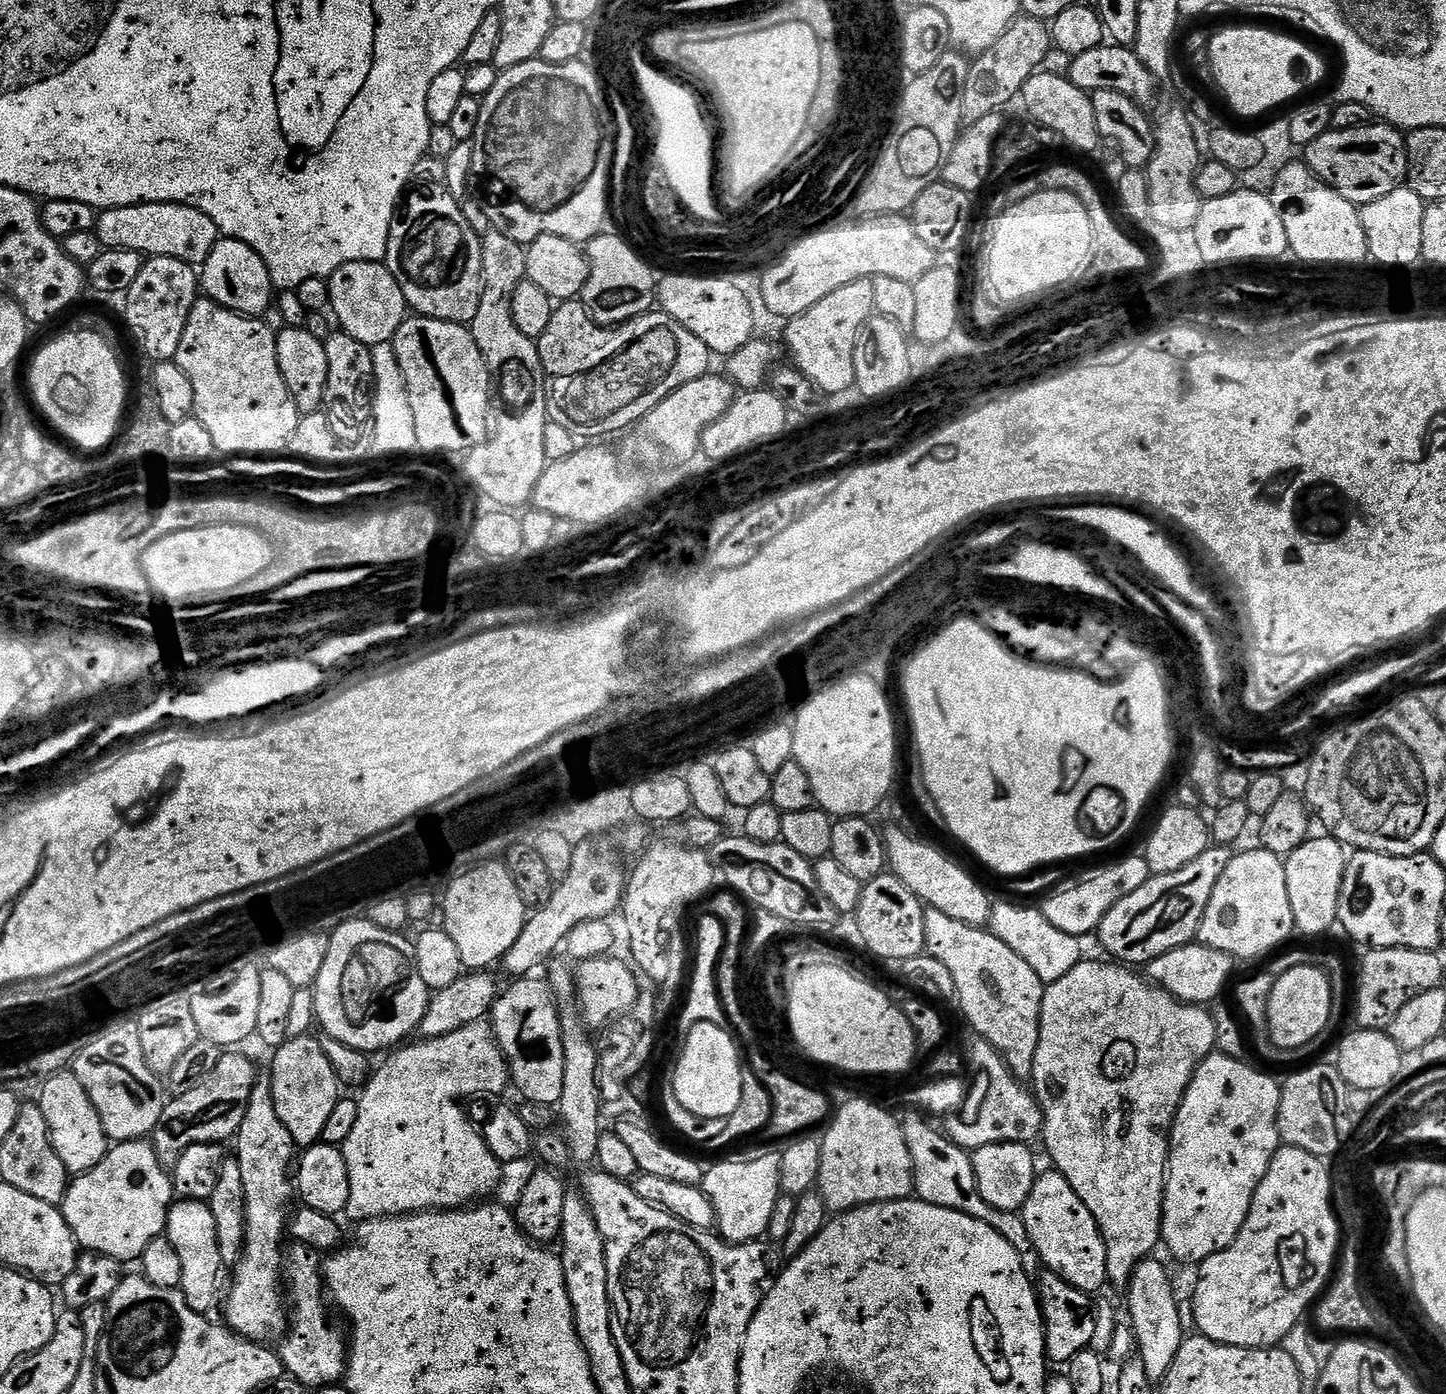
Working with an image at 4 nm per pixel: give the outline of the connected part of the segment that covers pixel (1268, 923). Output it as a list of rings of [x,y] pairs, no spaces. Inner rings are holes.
[[[1262,846],[1255,847],[1249,852],[1237,851],[1233,855],[1232,861],[1214,887],[1195,937],[1199,943],[1210,946],[1214,950],[1222,950],[1237,961],[1256,960],[1259,956],[1274,951],[1279,944],[1286,943],[1291,936],[1294,936],[1296,926],[1294,914],[1290,910],[1290,894],[1286,894],[1286,870],[1283,859],[1268,852]]]

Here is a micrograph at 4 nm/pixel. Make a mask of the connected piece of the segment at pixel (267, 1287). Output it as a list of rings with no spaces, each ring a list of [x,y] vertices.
[[[271,1083],[253,1084],[250,1102],[246,1106],[246,1118],[242,1118],[242,1126],[235,1134],[235,1144],[234,1159],[238,1166],[242,1166],[242,1186],[246,1190],[244,1251],[234,1265],[236,1273],[232,1276],[232,1289],[224,1304],[223,1319],[227,1327],[245,1340],[276,1342],[283,1337],[290,1323],[286,1300],[282,1295],[282,1269],[286,1229],[293,1207],[292,1196],[294,1200],[294,1180],[290,1169],[298,1149],[290,1138],[290,1130],[282,1126],[278,1110],[274,1110]]]

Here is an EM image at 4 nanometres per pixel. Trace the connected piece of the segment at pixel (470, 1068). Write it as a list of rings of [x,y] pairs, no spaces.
[[[484,1022],[467,1024],[462,1026],[462,1030],[454,1030],[454,1034],[446,1034],[442,1038],[434,1038],[433,1040],[421,1039],[420,1044],[412,1043],[408,1042],[397,1047],[389,1055],[393,1056],[377,1072],[375,1069],[371,1073],[368,1083],[363,1085],[362,1091],[359,1093],[358,1119],[354,1125],[353,1132],[350,1133],[350,1138],[346,1138],[346,1142],[342,1145],[346,1170],[350,1174],[350,1202],[346,1209],[346,1216],[349,1216],[352,1222],[379,1220],[385,1216],[406,1216],[413,1212],[434,1212],[437,1210],[466,1208],[473,1202],[480,1202],[491,1197],[488,1195],[500,1184],[501,1161],[497,1160],[496,1155],[489,1150],[481,1129],[479,1127],[475,1128],[468,1121],[467,1114],[460,1109],[460,1104],[456,1101],[462,1099],[463,1096],[476,1096],[479,1092],[500,1092],[504,1087],[509,1087],[508,1062],[505,1060],[504,1052],[500,1048],[491,1027]]]

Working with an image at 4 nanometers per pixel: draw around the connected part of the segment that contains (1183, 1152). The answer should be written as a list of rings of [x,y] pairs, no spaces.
[[[1213,1051],[1211,1056],[1206,1057],[1192,1076],[1192,1080],[1188,1083],[1186,1094],[1182,1098],[1180,1108],[1176,1112],[1176,1120],[1170,1129],[1170,1147],[1168,1149],[1168,1171],[1164,1181],[1164,1213],[1162,1214],[1162,1237],[1163,1247],[1172,1251],[1172,1256],[1176,1260],[1181,1260],[1184,1264],[1192,1264],[1198,1266],[1206,1258],[1210,1258],[1210,1254],[1218,1254],[1222,1250],[1226,1250],[1226,1246],[1230,1246],[1230,1242],[1234,1242],[1234,1238],[1238,1234],[1238,1230],[1242,1230],[1242,1222],[1246,1222],[1246,1214],[1250,1210],[1250,1202],[1254,1198],[1254,1194],[1258,1190],[1258,1186],[1262,1182],[1262,1178],[1266,1174],[1266,1170],[1270,1166],[1270,1162],[1274,1158],[1276,1149],[1281,1147],[1280,1127],[1276,1125],[1278,1118],[1278,1110],[1280,1109],[1280,1090],[1281,1085],[1276,1084],[1276,1080],[1272,1076],[1267,1076],[1264,1072],[1259,1072],[1256,1068],[1251,1068],[1251,1063],[1243,1060],[1235,1060],[1229,1056],[1223,1056],[1220,1052]]]

